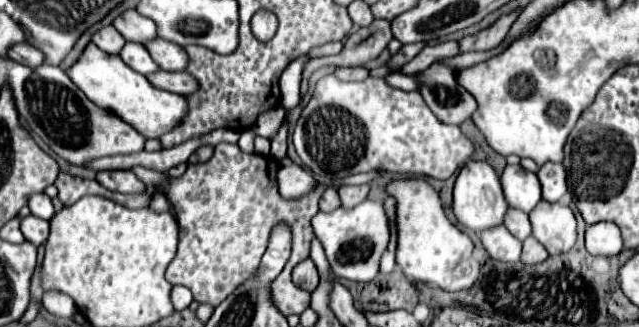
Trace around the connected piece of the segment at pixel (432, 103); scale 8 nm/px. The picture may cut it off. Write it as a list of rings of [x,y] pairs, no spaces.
[[[434,62],[418,72],[418,86],[424,102],[440,122],[460,126],[476,110],[476,100],[456,84],[454,74],[442,62]]]

